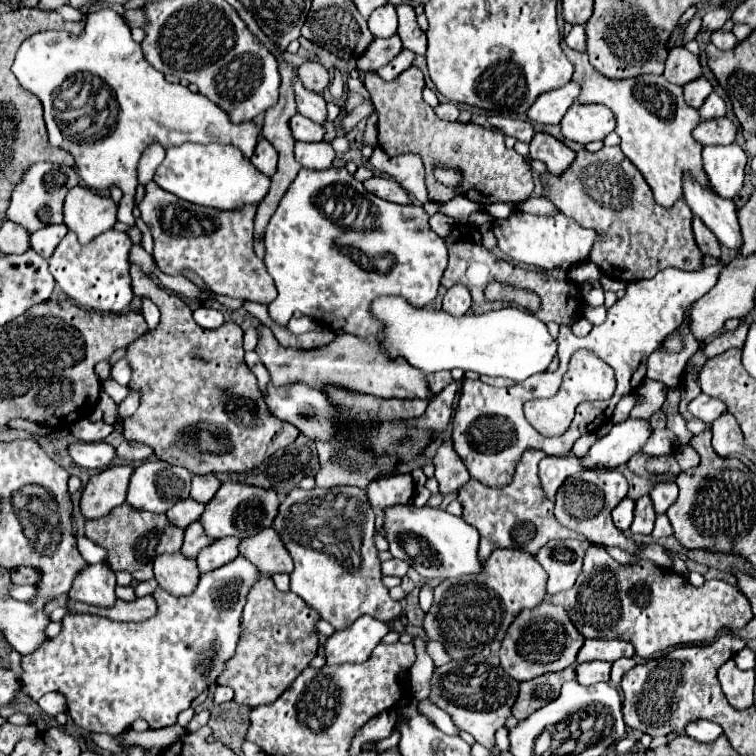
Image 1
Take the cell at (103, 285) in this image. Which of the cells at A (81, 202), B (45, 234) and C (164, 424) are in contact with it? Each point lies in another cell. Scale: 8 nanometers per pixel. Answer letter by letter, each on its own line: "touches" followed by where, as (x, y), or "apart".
A: touches (91, 239)
B: touches (58, 244)
C: touches (130, 281)

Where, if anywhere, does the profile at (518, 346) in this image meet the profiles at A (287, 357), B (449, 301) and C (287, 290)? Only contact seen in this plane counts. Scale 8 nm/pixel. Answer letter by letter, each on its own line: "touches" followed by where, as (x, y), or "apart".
A: touches (397, 359)
B: touches (454, 315)
C: touches (389, 295)

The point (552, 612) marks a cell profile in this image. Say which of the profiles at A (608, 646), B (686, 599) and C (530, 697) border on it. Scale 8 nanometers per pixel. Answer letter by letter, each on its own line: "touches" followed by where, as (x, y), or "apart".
A: touches (578, 650)
B: touches (568, 615)
C: touches (547, 673)

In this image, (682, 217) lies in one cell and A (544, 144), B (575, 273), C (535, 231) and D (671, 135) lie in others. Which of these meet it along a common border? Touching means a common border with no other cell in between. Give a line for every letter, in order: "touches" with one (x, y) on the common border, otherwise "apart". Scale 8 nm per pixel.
A: touches (565, 171)
B: touches (597, 265)
C: touches (583, 227)
D: touches (646, 181)

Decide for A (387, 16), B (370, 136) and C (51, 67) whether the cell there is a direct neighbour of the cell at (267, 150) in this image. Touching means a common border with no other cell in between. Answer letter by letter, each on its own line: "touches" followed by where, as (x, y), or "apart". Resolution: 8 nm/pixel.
A: apart
B: apart
C: touches (254, 148)

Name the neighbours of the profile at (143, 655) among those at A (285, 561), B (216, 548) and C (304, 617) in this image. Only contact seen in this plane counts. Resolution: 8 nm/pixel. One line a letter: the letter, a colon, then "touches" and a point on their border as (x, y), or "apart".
A: touches (252, 563)
B: touches (221, 565)
C: touches (242, 630)

